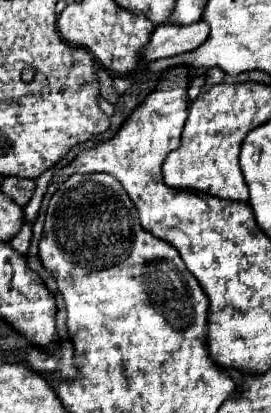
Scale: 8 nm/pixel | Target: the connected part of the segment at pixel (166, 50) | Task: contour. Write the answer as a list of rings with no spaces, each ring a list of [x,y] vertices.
[[[203,22],[191,24],[187,28],[175,28],[173,24],[155,26],[149,42],[141,48],[141,58],[145,62],[157,58],[169,58],[183,52],[195,50],[207,38],[207,26]]]

